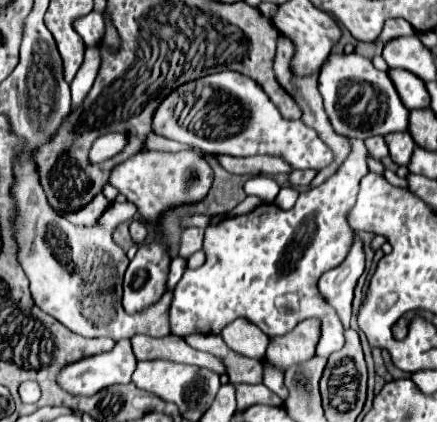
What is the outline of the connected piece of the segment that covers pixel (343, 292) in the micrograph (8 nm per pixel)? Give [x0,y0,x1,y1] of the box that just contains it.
[318,238,364,328]

